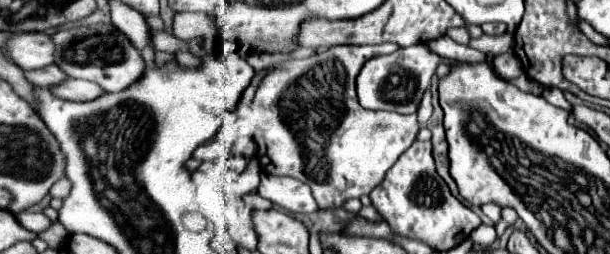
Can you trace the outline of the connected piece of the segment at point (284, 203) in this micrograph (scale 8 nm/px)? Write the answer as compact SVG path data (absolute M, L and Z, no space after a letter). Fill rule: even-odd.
M260 173L258 193L272 201L274 205L290 213L312 213L318 211L318 205L312 197L312 191L306 183L292 177L278 177L270 173Z

